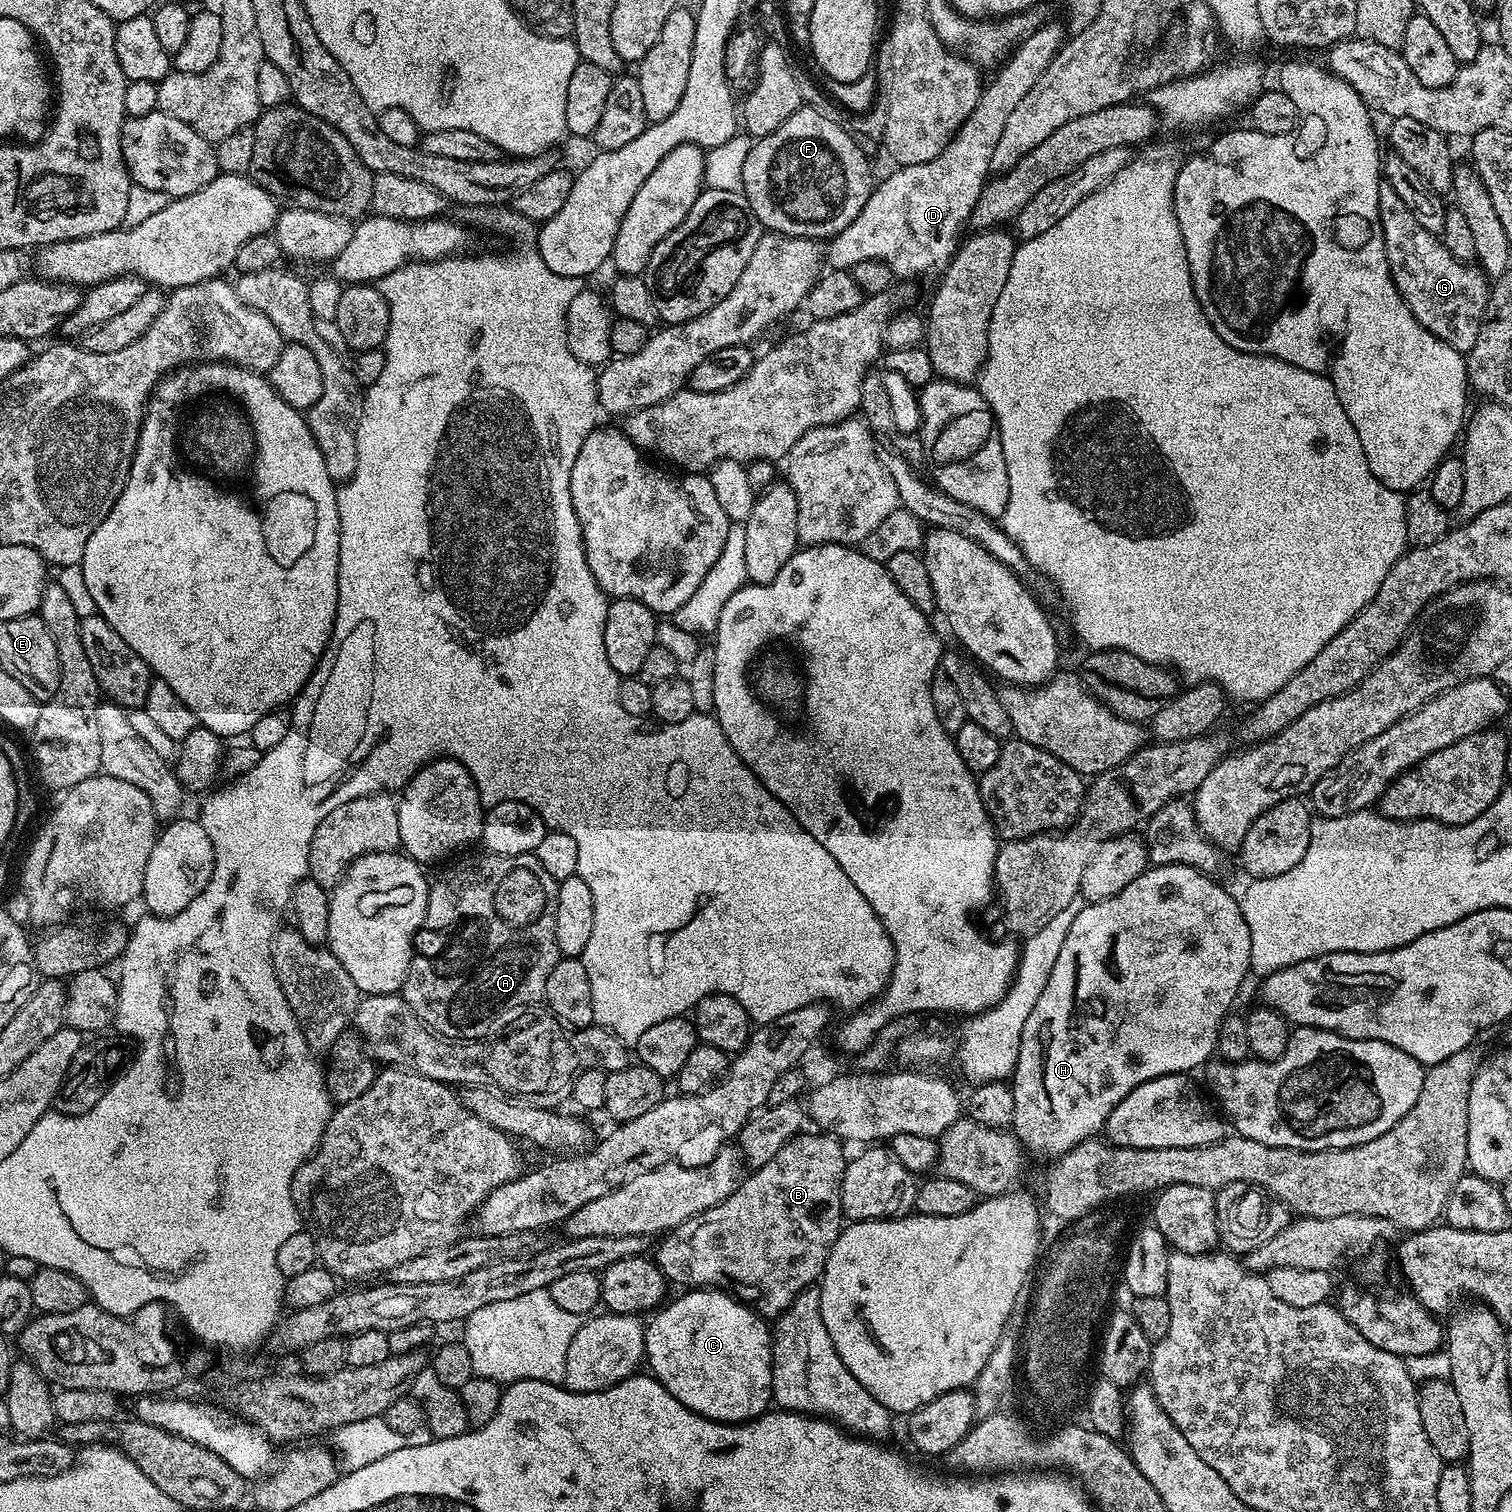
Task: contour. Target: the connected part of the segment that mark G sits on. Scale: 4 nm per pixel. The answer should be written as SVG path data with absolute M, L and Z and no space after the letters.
M1386 182L1380 185L1378 210L1380 211L1382 238L1386 246L1386 262L1390 266L1392 281L1396 284L1400 297L1404 300L1404 305L1412 311L1418 323L1426 326L1426 330L1430 330L1430 334L1442 338L1442 342L1454 346L1454 350L1467 354L1480 342L1482 321L1488 310L1489 278L1481 272L1479 267L1456 260L1454 254L1450 254L1450 250L1446 250L1443 239L1420 228L1414 214L1410 214L1410 210L1406 210L1406 202L1402 202L1402 198L1398 198L1398 194L1394 194L1394 190Z

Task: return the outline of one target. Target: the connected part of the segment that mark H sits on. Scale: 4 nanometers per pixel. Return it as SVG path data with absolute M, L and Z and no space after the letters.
M1157 864L1144 869L1138 878L1134 878L1128 886L1122 886L1118 894L1093 904L1085 903L1084 909L1070 922L1070 930L1066 930L1066 940L1062 942L1062 950L1058 950L1058 958L1052 968L1048 969L1046 990L1038 998L1030 1018L1026 1018L1026 1026L1022 1026L1022 1038L1018 1046L1018 1062L1012 1071L1010 1083L1014 1094L1014 1122L1011 1131L1029 1153L1036 1156L1055 1158L1069 1152L1084 1140L1093 1139L1103 1133L1104 1124L1110 1118L1114 1106L1126 1098L1126 1094L1142 1086L1147 1080L1159 1076L1175 1076L1191 1073L1191 1068L1207 1065L1217 1051L1220 1026L1229 1015L1232 1003L1244 984L1244 975L1249 975L1250 962L1250 926L1246 926L1246 918L1242 918L1240 901L1231 896L1211 875L1202 873L1185 864Z

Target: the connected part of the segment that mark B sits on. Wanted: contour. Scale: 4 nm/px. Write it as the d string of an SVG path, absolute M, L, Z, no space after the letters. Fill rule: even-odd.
M808 1130L801 1131L799 1135L788 1140L786 1144L778 1150L778 1154L770 1159L770 1162L766 1162L765 1165L755 1169L751 1174L745 1175L743 1179L741 1179L740 1185L734 1190L734 1194L730 1194L730 1198L726 1198L718 1206L714 1206L694 1218L682 1222L677 1228L673 1228L671 1232L667 1233L667 1235L661 1239L664 1241L657 1246L656 1253L654 1253L656 1265L662 1270L665 1279L670 1281L673 1285L688 1284L684 1286L692 1290L699 1290L706 1287L713 1290L723 1290L735 1296L740 1303L747 1304L748 1307L765 1318L781 1316L794 1302L794 1298L798 1298L798 1294L802 1294L802 1290L813 1287L813 1285L819 1281L820 1277L824 1275L826 1258L830 1258L830 1250L842 1231L842 1223L840 1224L840 1220L842 1221L840 1191L842 1190L844 1171L849 1162L849 1157L847 1155L844 1156L845 1145L841 1143L835 1135L825 1134L820 1130L815 1131L816 1132L808 1132Z

